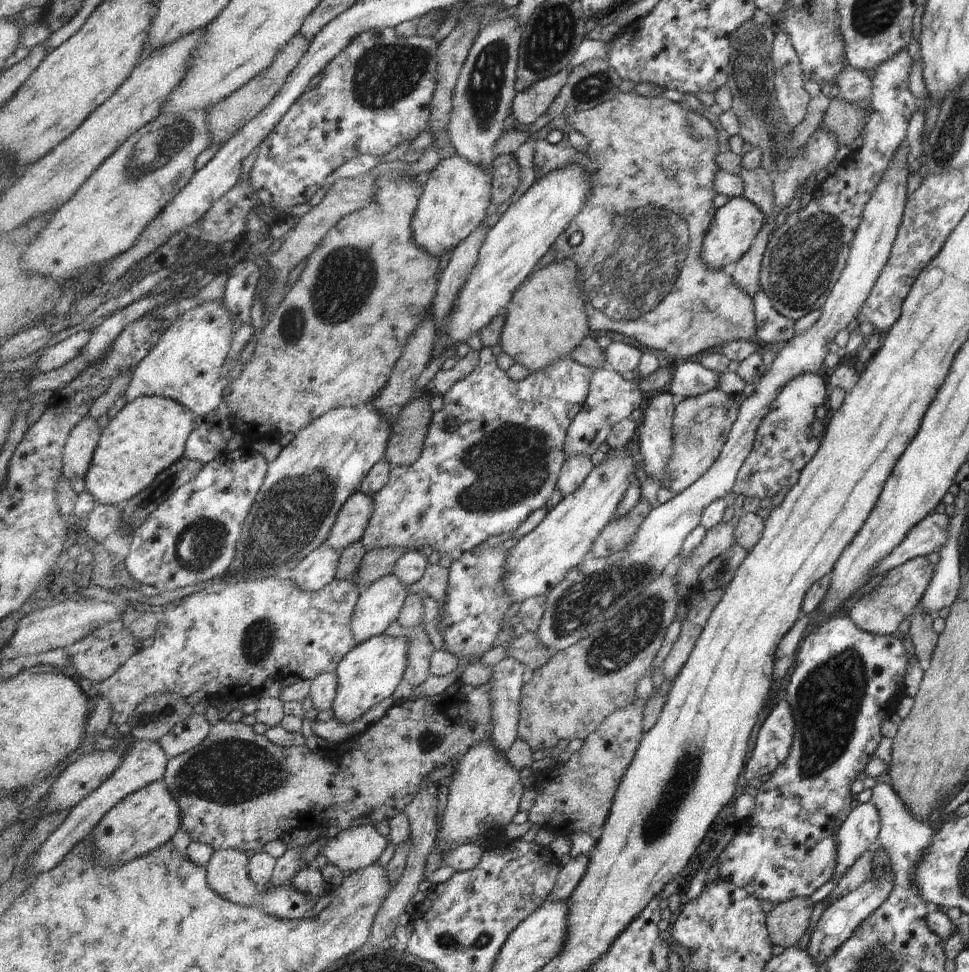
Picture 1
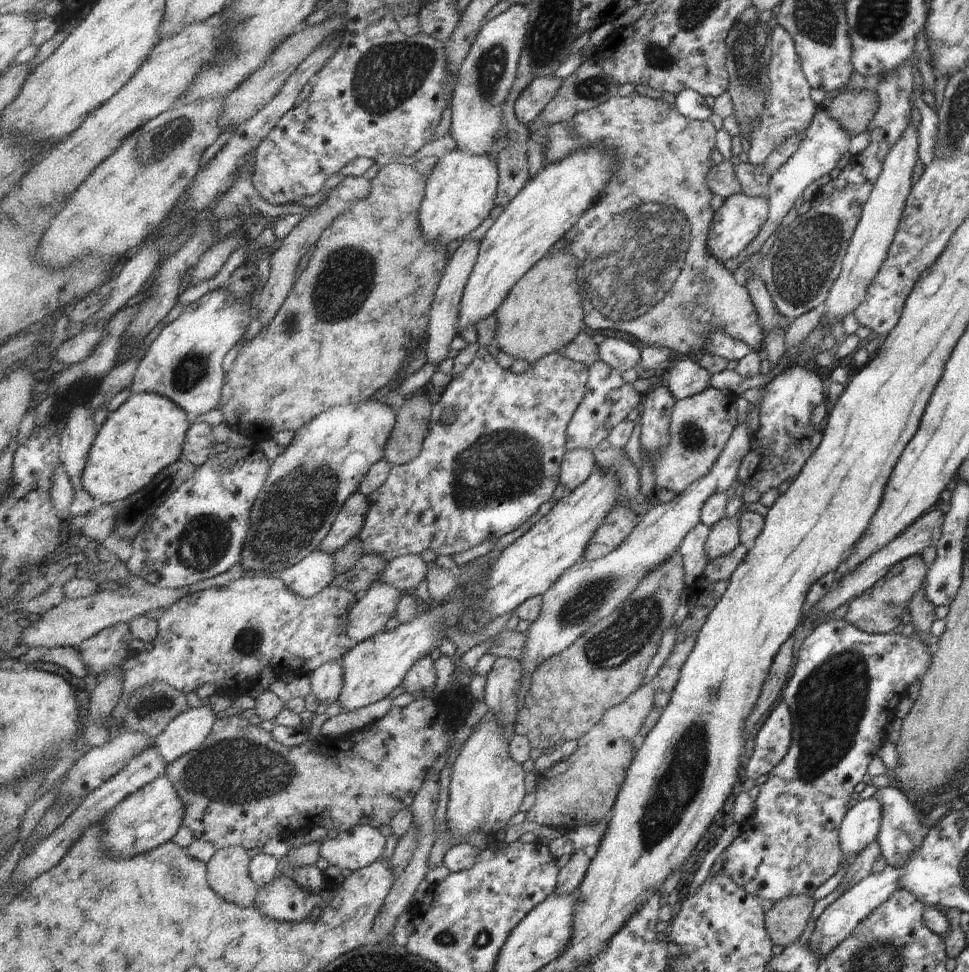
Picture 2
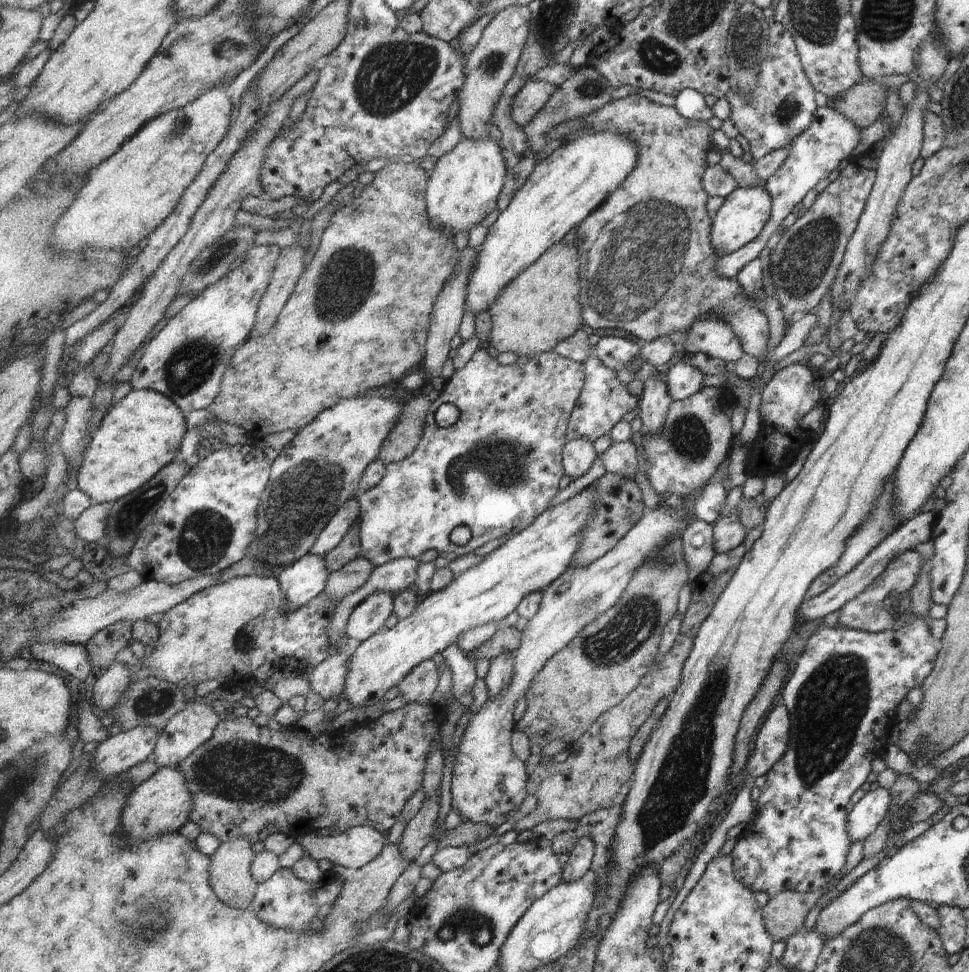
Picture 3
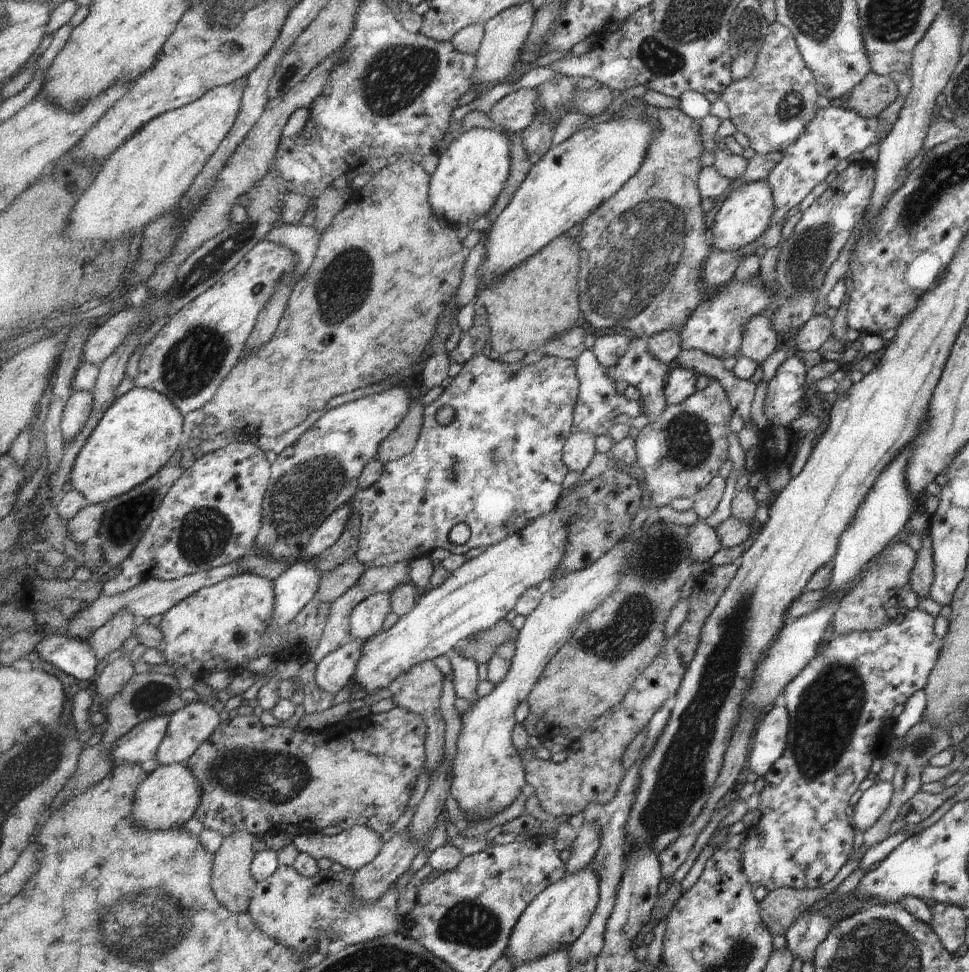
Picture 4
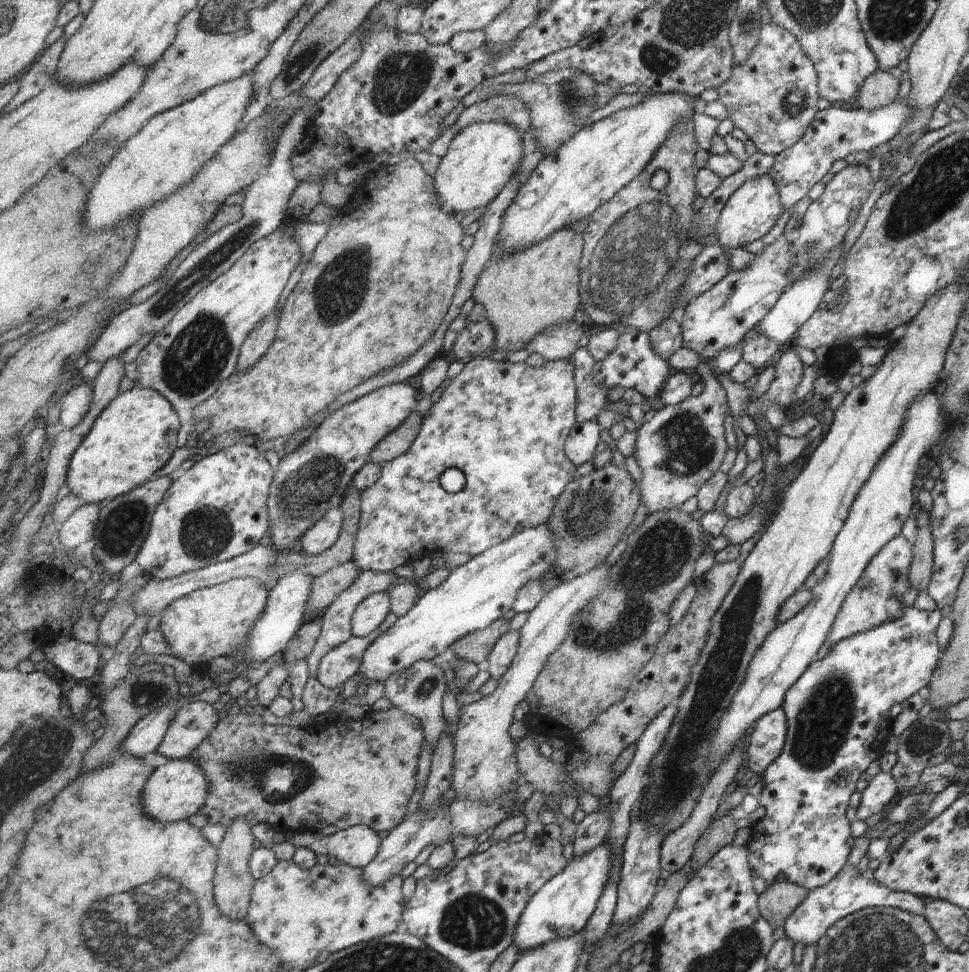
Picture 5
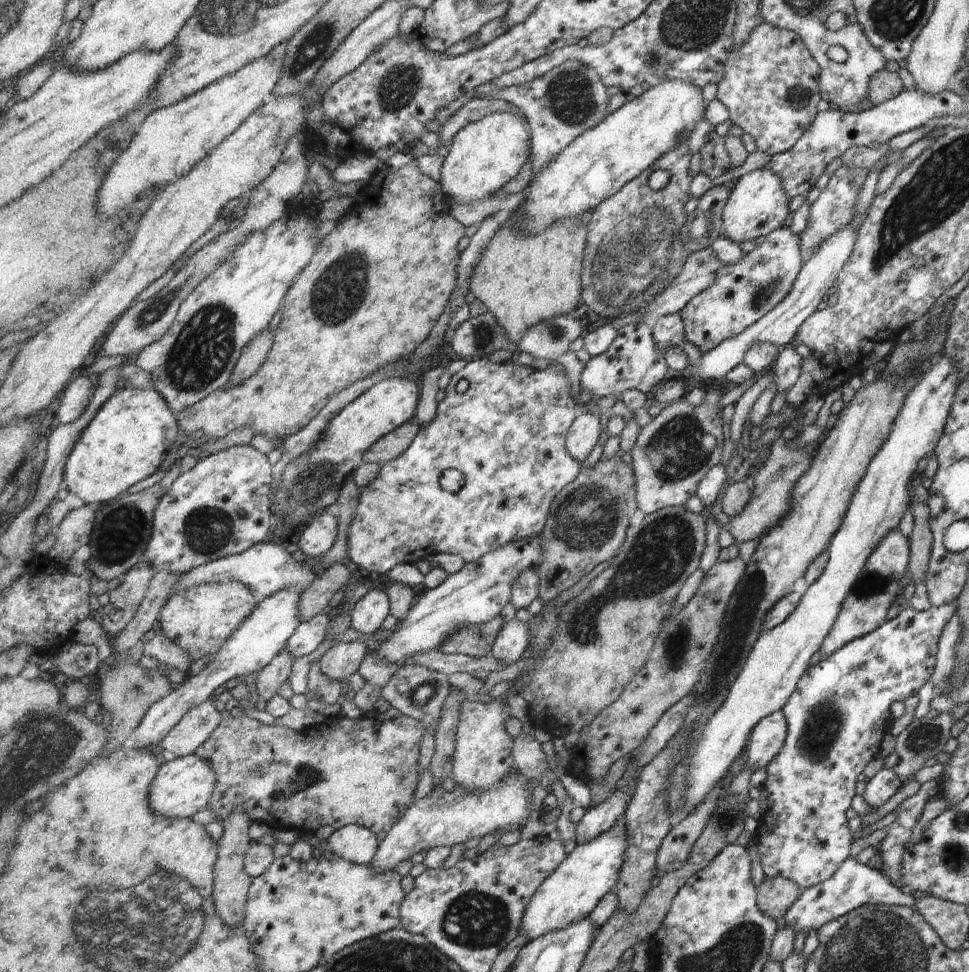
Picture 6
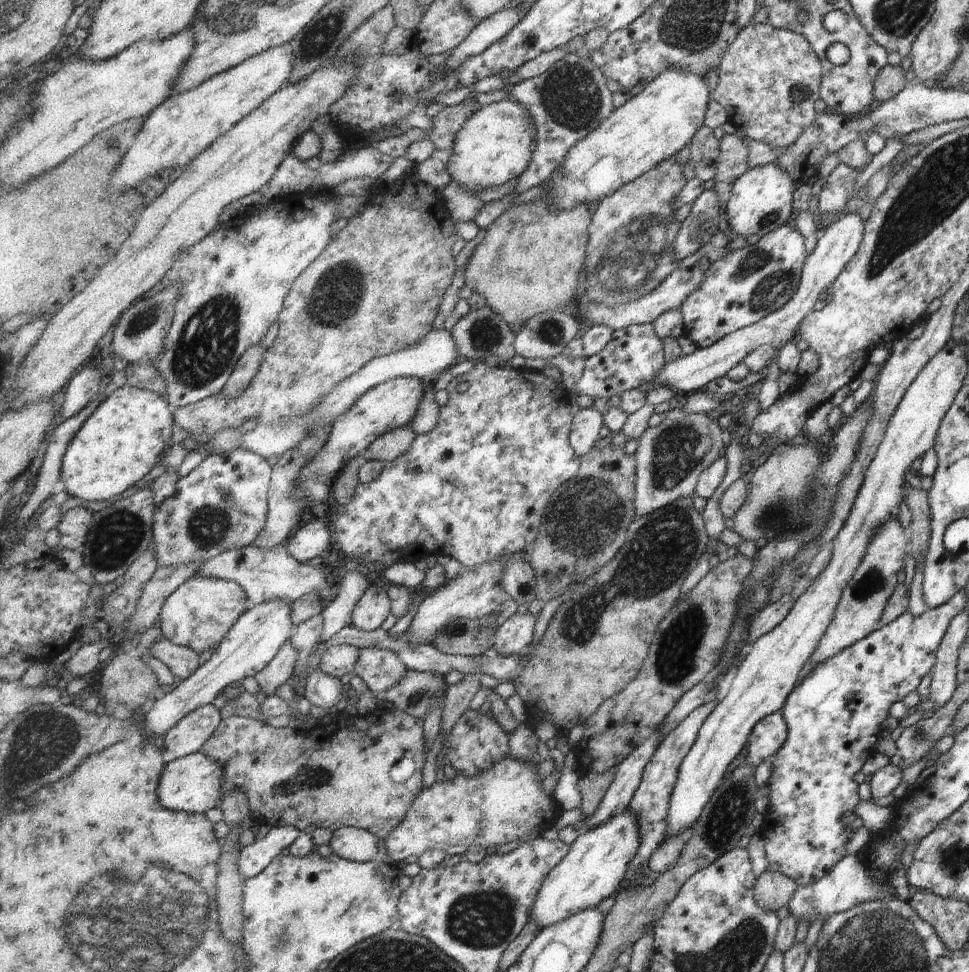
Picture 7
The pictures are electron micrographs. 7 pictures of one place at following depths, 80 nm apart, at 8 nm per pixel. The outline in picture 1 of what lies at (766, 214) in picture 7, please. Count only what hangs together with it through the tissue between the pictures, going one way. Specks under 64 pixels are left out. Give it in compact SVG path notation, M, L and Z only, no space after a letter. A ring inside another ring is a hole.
M733 197L725 206L718 209L702 248L703 260L709 265L709 268L722 270L733 262L739 262L749 250L753 240L757 238L763 221L764 214L756 205L743 197Z

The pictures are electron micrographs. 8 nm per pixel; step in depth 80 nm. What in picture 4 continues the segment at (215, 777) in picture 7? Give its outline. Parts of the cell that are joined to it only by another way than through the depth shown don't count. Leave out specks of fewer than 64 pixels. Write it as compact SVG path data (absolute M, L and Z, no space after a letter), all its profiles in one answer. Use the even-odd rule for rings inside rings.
M183 763L160 765L138 788L134 796L133 822L141 829L162 831L185 826L198 810L202 789L191 769Z

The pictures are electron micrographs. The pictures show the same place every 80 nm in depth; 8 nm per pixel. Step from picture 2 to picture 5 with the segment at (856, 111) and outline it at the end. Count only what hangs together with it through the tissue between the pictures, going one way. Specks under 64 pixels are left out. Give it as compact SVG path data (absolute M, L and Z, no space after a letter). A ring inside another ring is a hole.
M877 69L863 80L851 105L868 111L882 109L897 100L897 94L899 80Z

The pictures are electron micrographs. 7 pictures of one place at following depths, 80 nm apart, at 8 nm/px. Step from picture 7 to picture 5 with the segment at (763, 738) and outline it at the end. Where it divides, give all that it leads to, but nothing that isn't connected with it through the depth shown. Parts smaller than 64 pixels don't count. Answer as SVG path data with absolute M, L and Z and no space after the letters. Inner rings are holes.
M781 707L768 712L749 730L745 741L747 769L761 776L781 752L786 735L786 718Z

